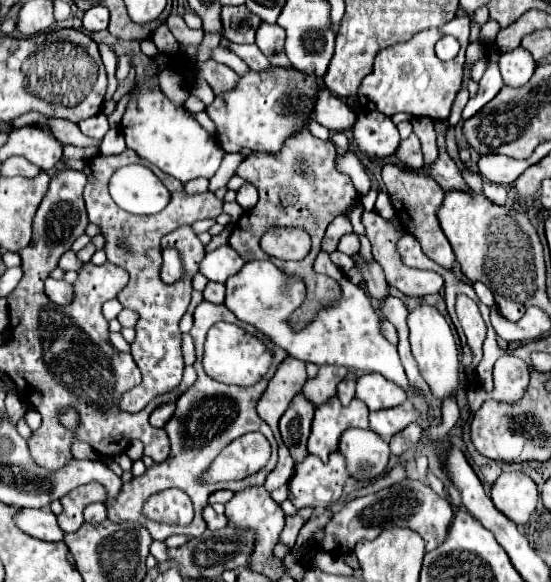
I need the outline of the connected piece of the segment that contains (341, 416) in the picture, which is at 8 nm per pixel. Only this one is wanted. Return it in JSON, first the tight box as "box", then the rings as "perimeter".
{"box":[307,396,369,462],"perimeter":[[[337,396],[323,406],[317,406],[311,436],[307,442],[309,454],[315,454],[323,462],[327,462],[327,456],[337,450],[339,438],[347,428],[369,428],[367,416],[367,406],[357,398],[353,398],[349,406],[343,406]]]}

